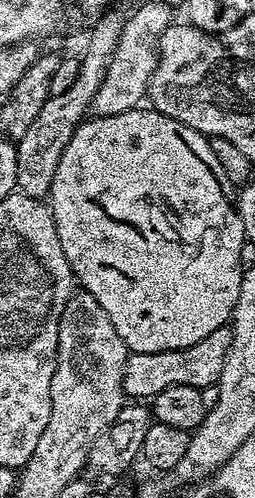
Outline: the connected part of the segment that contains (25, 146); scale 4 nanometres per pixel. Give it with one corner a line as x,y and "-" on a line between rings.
109,17
94,27
89,35
89,42
85,45
85,54
80,54
79,75
75,75
75,83
63,91
63,95
55,95
43,103
35,123
27,127
27,132
16,138
17,162
17,189
29,197
45,199
49,196
49,188
55,179
55,167
59,167
59,159
76,131
77,126
86,120
95,97
99,91
99,83
103,83
103,75
107,75
107,67
111,63
111,55
115,55
115,47
125,26
125,17

